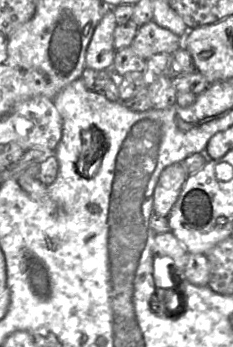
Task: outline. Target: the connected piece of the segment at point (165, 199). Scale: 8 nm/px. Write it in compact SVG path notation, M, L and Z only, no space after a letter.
M181 163L169 165L161 172L153 194L155 213L169 216L187 177L188 174Z

